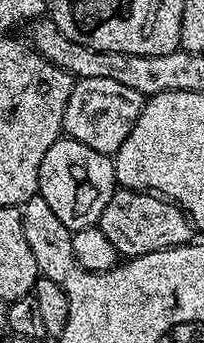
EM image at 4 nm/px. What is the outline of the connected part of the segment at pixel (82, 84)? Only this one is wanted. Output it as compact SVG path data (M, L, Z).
M79 78L75 81L64 108L62 129L65 137L80 144L88 144L88 148L101 154L113 156L120 144L128 140L128 132L132 132L132 124L136 124L140 116L143 101L143 94L127 88L125 84L113 80Z

